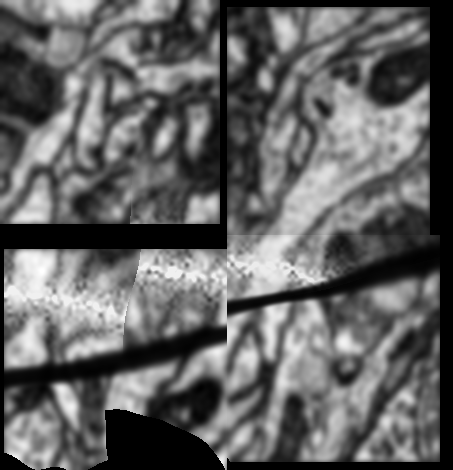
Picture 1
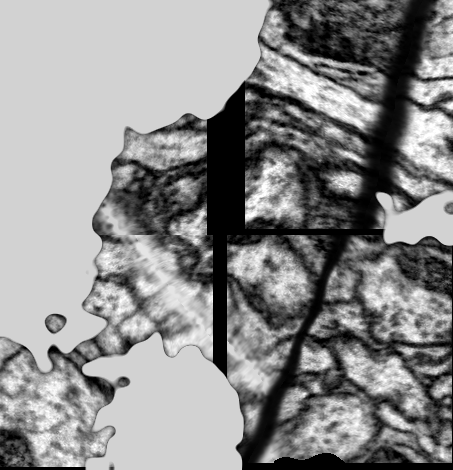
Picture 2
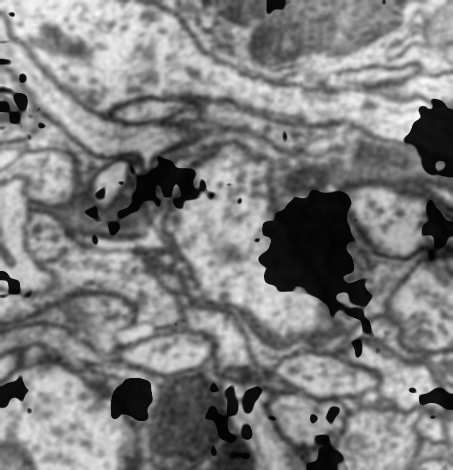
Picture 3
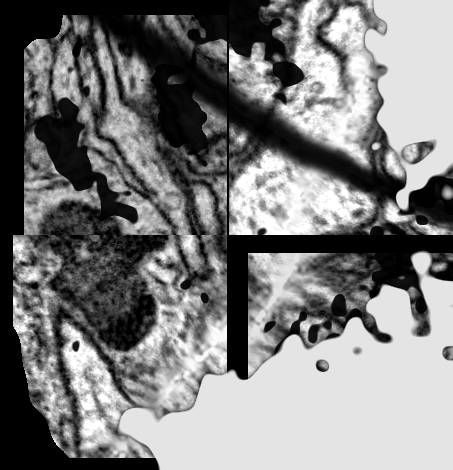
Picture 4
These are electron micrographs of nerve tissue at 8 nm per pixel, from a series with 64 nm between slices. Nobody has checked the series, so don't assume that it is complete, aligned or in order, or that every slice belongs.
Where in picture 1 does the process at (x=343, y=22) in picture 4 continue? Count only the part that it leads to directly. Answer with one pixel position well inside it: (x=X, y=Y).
(x=34, y=264)

